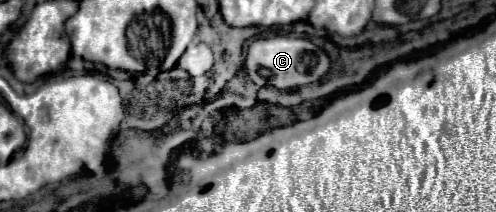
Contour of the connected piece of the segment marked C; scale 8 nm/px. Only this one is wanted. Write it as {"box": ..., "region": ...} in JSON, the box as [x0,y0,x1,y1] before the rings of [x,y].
{"box":[246,36,330,90],"region":[[[274,36],[254,40],[246,56],[246,72],[256,86],[274,86],[278,90],[290,90],[320,80],[330,70],[330,58],[322,48],[306,38]]]}

